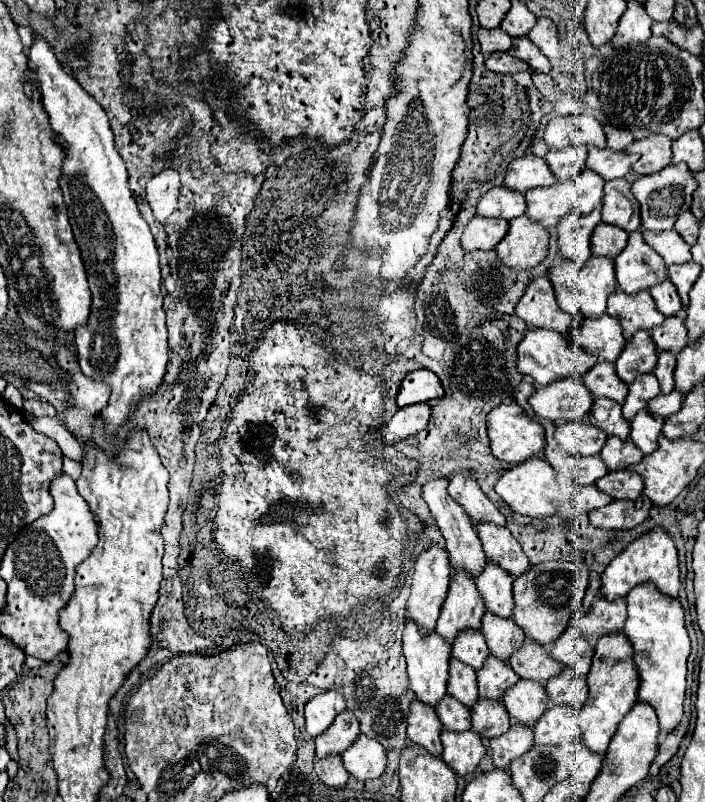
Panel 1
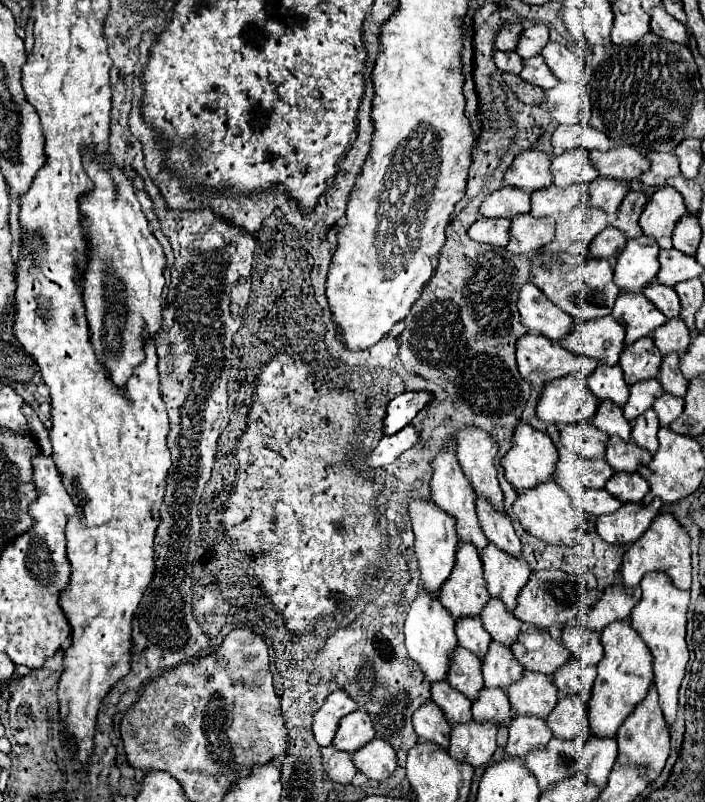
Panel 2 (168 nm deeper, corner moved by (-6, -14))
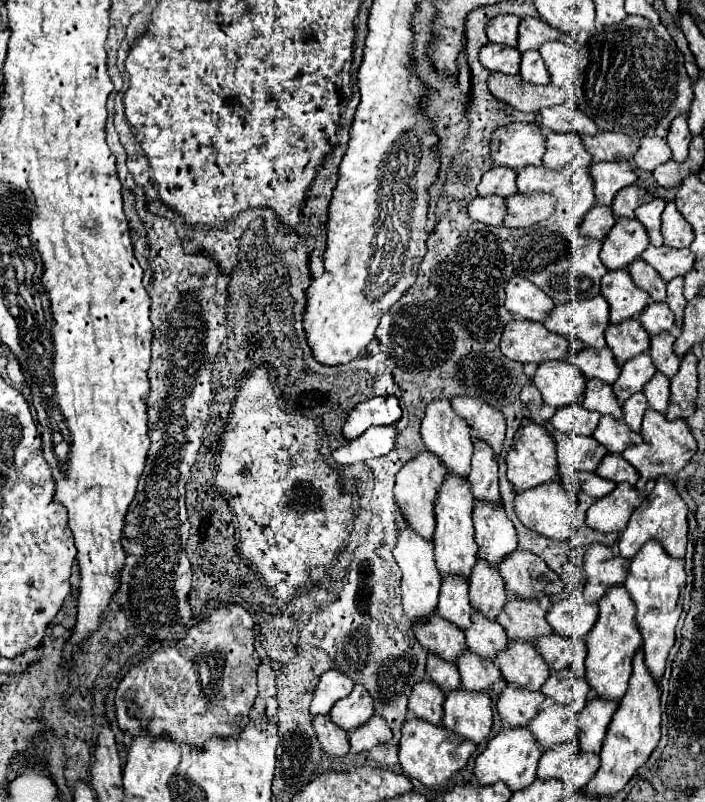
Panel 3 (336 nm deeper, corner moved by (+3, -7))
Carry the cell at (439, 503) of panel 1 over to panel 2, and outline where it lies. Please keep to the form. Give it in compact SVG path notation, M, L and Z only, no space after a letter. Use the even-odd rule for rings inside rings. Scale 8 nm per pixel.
M451 444L445 452L441 452L435 460L433 460L433 478L431 478L431 502L441 508L447 510L447 514L451 518L455 518L455 526L457 526L457 538L459 542L473 542L473 546L477 546L477 552L481 554L481 550L487 546L487 538L477 522L477 510L475 510L475 496L469 490L469 482L465 480L457 458L455 458L455 444Z

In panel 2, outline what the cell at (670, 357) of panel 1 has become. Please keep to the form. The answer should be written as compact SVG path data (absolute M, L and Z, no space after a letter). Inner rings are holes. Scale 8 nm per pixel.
M667 354L663 358L661 370L659 370L659 382L667 394L675 394L677 398L683 398L687 392L687 380L683 378L679 370L679 356L677 354Z

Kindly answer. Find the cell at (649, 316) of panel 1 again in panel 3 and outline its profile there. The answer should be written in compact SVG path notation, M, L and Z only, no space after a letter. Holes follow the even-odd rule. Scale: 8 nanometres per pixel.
M608 271L602 277L602 295L610 305L610 321L622 323L624 319L640 317L640 311L650 301L650 295L632 283L628 271Z

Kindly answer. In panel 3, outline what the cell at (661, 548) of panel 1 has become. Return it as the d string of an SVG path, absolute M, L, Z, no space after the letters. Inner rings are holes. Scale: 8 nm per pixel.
M658 479L654 491L648 495L648 499L632 513L632 519L628 521L628 527L624 529L618 547L622 557L634 557L638 549L650 541L656 539L662 543L662 547L672 555L672 557L684 557L686 551L686 535L688 535L688 505L682 501L678 495L674 481L672 479Z

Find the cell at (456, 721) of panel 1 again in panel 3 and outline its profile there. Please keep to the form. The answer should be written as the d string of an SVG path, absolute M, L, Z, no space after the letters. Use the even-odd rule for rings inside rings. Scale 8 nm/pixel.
M428 655L428 665L426 671L430 675L430 679L444 691L452 691L460 687L460 675L456 665L452 663L444 663L444 659L436 659L436 655Z

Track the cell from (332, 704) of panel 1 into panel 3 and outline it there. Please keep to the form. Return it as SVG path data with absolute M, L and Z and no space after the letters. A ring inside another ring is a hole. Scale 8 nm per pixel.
M336 669L326 671L320 677L320 683L314 691L310 713L312 715L326 715L338 699L352 693L352 687L354 687L354 681L348 679L348 675L344 675L342 671L336 671Z

